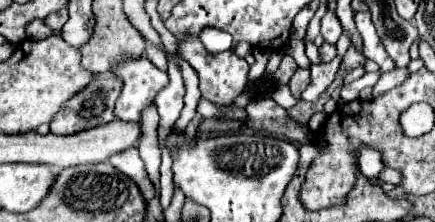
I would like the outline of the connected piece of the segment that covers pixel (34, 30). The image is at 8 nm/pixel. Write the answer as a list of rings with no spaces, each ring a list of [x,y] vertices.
[[[36,19],[36,21],[32,21],[32,23],[26,27],[26,35],[28,35],[30,39],[46,39],[48,35],[52,35],[52,29],[48,29],[48,27],[44,25],[44,21]]]

